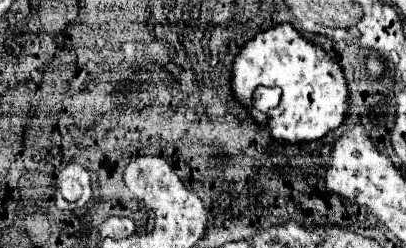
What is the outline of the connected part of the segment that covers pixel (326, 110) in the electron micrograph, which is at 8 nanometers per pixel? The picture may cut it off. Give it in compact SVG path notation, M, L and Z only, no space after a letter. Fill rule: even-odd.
M290 24L258 32L240 48L232 64L230 92L234 100L248 110L260 130L272 132L272 140L286 144L310 142L312 138L320 140L330 130L338 128L342 124L342 116L346 114L348 100L342 68L324 50L304 40ZM258 84L282 88L280 106L276 110L262 114L252 108L252 92Z

